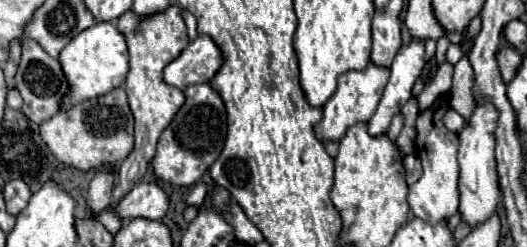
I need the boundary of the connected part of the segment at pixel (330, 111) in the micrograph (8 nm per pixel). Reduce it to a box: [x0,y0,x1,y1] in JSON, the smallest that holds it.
[317,62,389,142]

